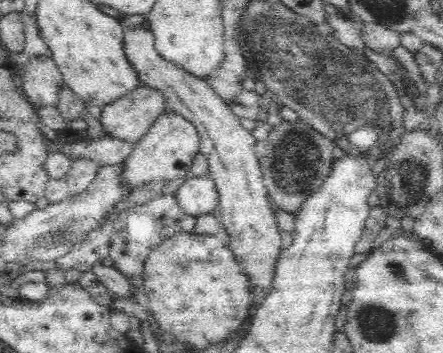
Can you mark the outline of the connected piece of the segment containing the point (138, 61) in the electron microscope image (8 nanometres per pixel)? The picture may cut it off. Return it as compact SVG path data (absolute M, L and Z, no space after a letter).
M143 25L141 26L125 26L125 30L123 30L122 40L121 40L121 48L123 49L123 53L125 53L125 57L127 57L127 61L133 67L135 74L143 83L148 83L149 86L155 86L159 90L164 90L164 94L167 94L168 102L166 108L170 108L171 110L180 111L181 114L186 116L187 118L191 118L195 123L195 126L198 128L198 133L200 134L200 152L205 155L205 157L209 160L210 165L210 176L215 179L217 188L218 188L218 201L219 206L217 207L219 212L220 221L222 224L222 235L228 245L228 247L233 251L233 254L236 256L239 268L241 269L241 273L245 275L245 281L247 281L247 285L249 285L249 298L250 298L250 308L251 313L262 305L262 302L272 293L274 282L277 276L277 263L279 262L281 253L283 248L281 248L281 229L277 226L277 221L275 220L274 207L272 207L271 199L268 196L268 190L263 182L261 166L258 162L257 151L256 151L256 140L251 135L251 131L245 129L241 123L239 123L239 118L236 116L223 100L215 94L215 91L209 86L209 83L204 78L197 76L192 73L191 70L187 70L180 62L173 62L171 58L165 58L163 54L160 53L159 50L156 49L155 37L154 33Z

